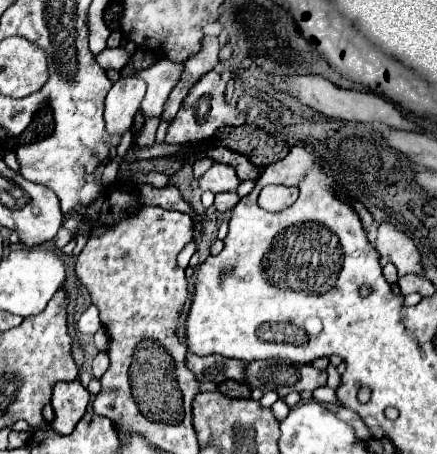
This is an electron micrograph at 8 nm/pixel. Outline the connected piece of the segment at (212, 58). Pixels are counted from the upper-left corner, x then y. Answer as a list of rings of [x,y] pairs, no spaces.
[[[205,37],[203,49],[197,55],[189,57],[189,61],[185,61],[185,71],[183,71],[179,83],[175,85],[175,89],[171,91],[161,119],[173,121],[173,117],[177,115],[181,103],[189,95],[191,87],[201,79],[201,75],[209,73],[219,63],[219,49],[221,49],[221,45],[219,45],[217,37]]]

